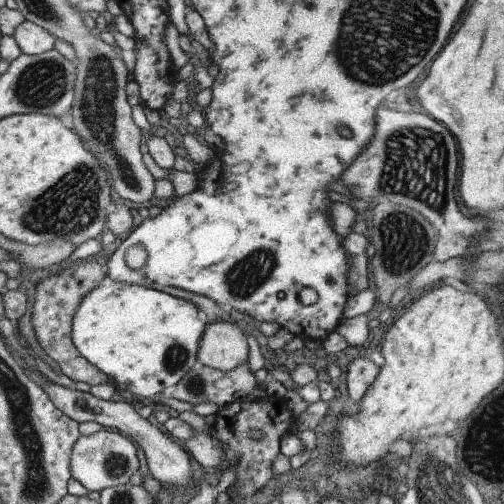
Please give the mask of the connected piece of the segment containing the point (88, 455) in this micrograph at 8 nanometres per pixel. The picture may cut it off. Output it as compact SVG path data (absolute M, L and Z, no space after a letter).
M99 429L95 434L80 435L69 456L69 474L79 482L87 492L101 492L106 488L113 488L128 482L138 469L136 444L121 432Z

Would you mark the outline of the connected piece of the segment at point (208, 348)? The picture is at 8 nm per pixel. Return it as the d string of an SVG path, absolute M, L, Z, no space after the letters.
M232 320L206 322L196 360L227 376L247 360L247 340L243 333Z

